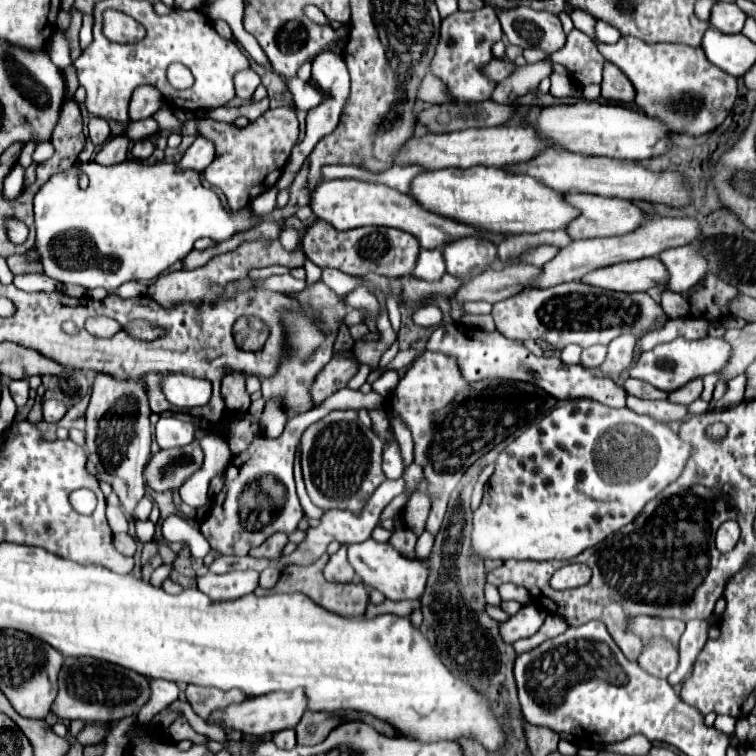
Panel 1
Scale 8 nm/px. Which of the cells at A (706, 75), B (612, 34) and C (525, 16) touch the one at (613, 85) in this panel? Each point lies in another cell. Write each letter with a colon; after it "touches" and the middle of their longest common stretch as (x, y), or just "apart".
A: touches (626, 76)
B: apart
C: apart

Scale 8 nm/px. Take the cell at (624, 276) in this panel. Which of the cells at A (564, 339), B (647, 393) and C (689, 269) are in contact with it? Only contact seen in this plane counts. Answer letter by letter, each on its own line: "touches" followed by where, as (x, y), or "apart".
A: touches (613, 290)
B: apart
C: touches (667, 271)

